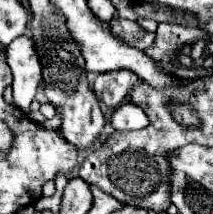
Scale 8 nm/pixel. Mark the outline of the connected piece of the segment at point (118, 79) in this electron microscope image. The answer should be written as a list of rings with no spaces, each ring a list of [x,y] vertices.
[[[107,71],[97,75],[95,79],[95,95],[99,101],[103,101],[107,107],[117,107],[127,95],[129,91],[137,85],[137,75],[133,75],[133,71]]]

